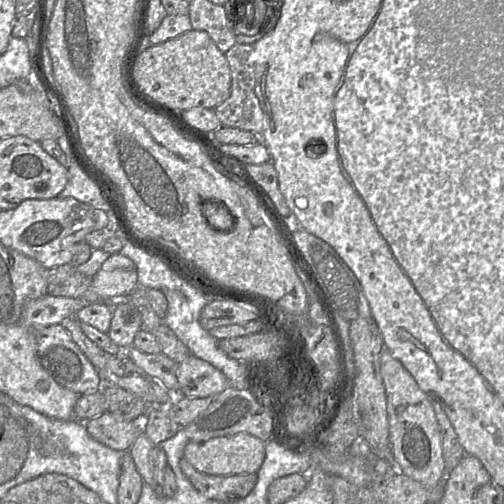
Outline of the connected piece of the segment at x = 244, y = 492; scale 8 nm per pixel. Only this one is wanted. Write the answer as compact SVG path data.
M185 458L180 467L184 475L200 493L223 503L235 503L245 498L257 483L257 474L208 475L196 470Z

